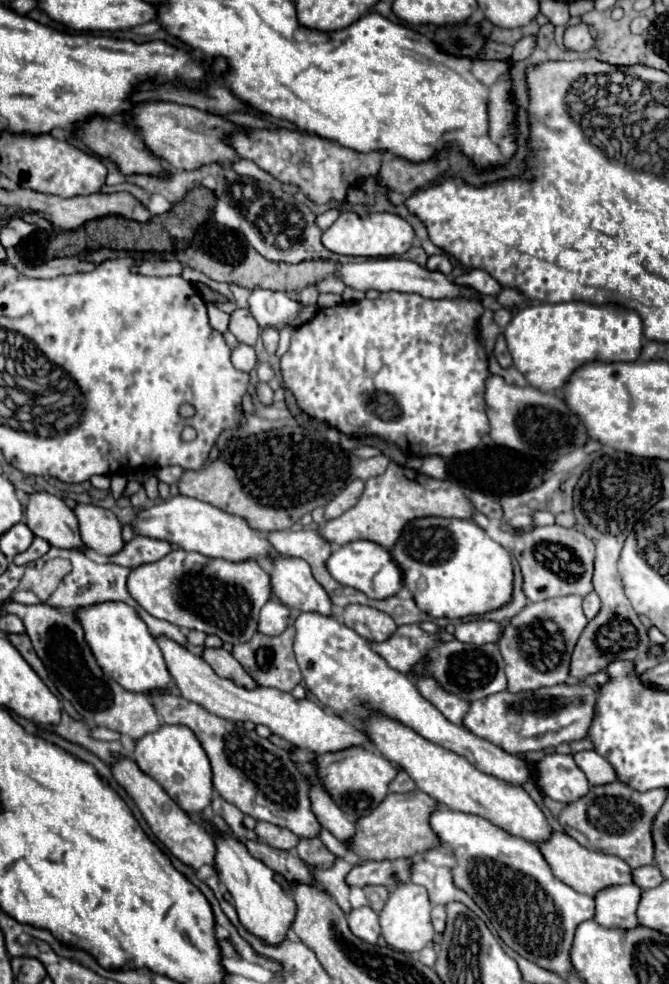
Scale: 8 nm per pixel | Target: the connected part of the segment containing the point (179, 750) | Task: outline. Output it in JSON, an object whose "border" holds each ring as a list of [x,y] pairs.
{"border":[[[160,725],[158,731],[144,735],[136,741],[134,759],[138,767],[156,779],[180,807],[188,813],[200,813],[204,811],[212,801],[212,771],[210,761],[200,747],[200,741],[186,725]]]}

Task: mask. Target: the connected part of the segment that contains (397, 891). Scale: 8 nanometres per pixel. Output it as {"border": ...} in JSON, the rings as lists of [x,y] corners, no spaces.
{"border":[[[402,883],[402,885],[390,889],[388,901],[386,901],[384,909],[380,911],[380,927],[382,927],[382,937],[396,951],[414,953],[414,951],[420,951],[422,947],[430,945],[434,939],[434,929],[432,929],[432,921],[430,921],[428,891],[424,891],[424,887],[414,885],[414,883]]]}

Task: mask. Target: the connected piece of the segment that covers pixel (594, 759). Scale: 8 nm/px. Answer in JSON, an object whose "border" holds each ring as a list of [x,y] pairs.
{"border":[[[596,751],[574,753],[574,761],[584,771],[590,785],[604,785],[604,783],[616,781],[616,773],[612,771],[612,765],[604,757],[600,757]]]}

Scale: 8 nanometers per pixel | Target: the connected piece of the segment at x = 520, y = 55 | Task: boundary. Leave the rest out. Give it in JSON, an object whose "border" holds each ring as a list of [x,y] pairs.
{"border":[[[526,35],[526,37],[522,37],[516,45],[514,45],[514,59],[516,61],[520,61],[520,59],[524,59],[526,55],[524,55],[524,51],[534,51],[534,47],[536,47],[536,35]]]}

